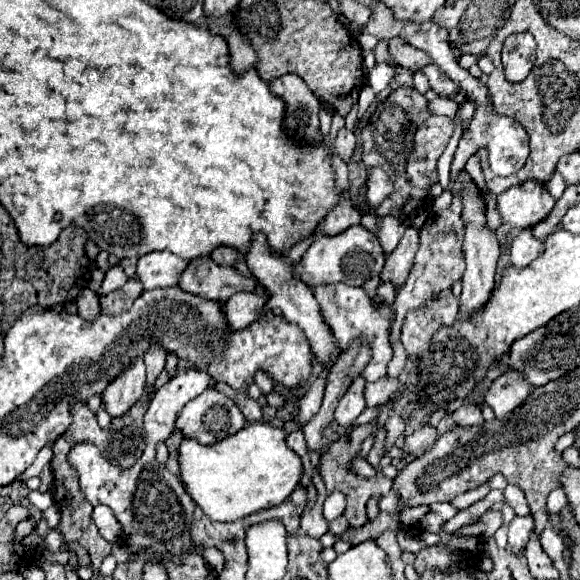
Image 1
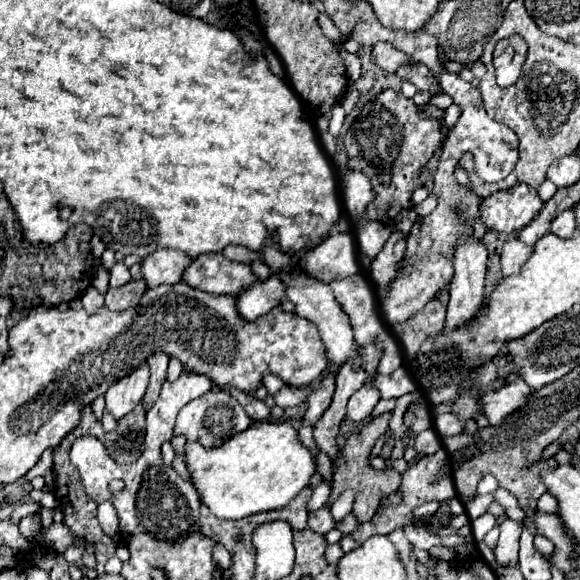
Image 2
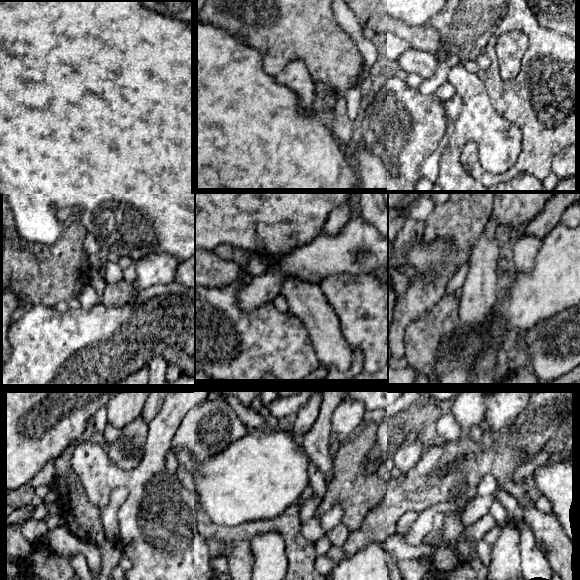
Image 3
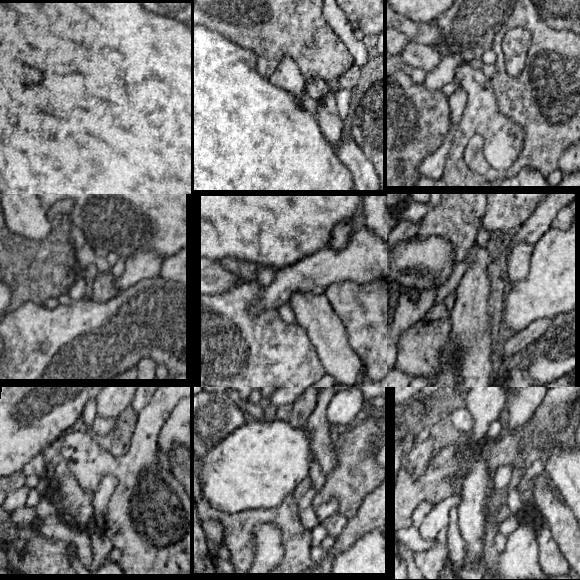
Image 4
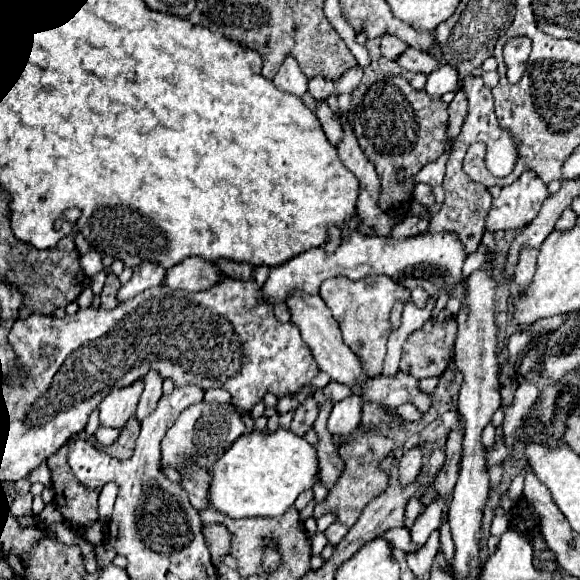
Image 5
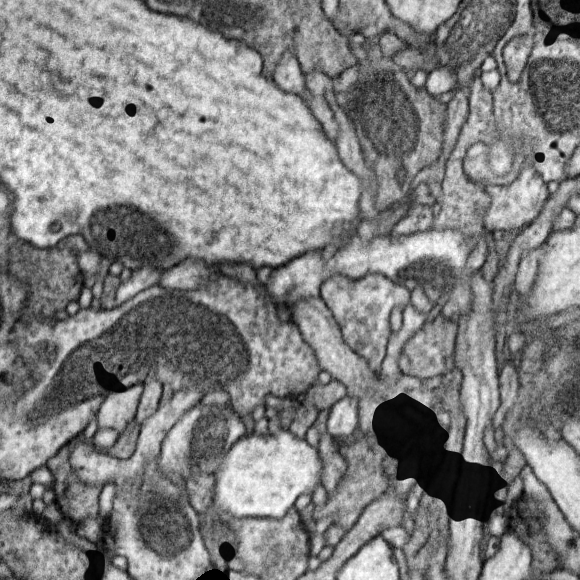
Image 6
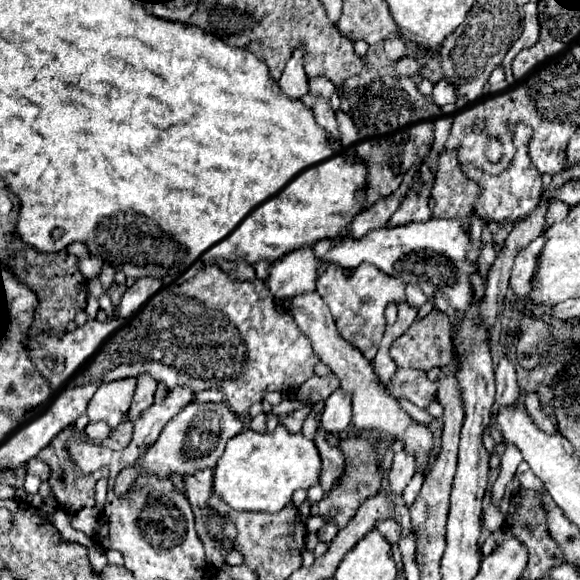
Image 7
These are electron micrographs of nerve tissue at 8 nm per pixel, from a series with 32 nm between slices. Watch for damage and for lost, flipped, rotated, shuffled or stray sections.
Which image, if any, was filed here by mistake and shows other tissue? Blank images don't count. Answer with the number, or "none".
none

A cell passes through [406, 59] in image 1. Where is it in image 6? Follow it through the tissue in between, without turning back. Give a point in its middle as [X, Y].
[391, 45]

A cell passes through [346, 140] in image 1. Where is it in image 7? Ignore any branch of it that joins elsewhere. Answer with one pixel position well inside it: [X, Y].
[323, 113]

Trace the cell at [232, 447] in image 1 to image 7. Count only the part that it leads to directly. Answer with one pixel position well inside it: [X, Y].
[259, 472]

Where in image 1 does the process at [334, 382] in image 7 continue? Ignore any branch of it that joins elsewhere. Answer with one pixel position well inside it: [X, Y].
[377, 393]

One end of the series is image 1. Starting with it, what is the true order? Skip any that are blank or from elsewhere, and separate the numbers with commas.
1, 2, 3, 4, 5, 6, 7

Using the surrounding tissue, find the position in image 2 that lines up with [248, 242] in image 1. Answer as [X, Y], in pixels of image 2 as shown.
[261, 236]

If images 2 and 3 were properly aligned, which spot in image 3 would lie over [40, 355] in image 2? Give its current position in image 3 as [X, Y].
[39, 354]

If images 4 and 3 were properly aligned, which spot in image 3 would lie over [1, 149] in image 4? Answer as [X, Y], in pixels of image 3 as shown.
[0, 147]

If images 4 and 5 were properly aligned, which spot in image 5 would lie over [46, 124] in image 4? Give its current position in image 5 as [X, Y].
[48, 121]

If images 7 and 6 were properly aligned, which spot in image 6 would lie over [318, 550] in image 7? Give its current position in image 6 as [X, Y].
[322, 555]

